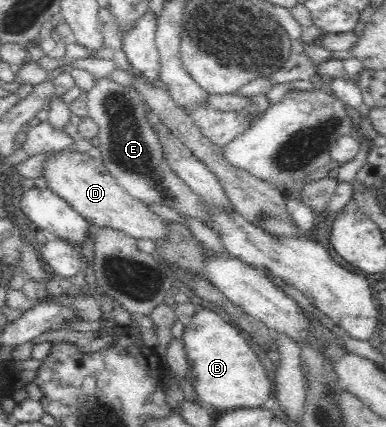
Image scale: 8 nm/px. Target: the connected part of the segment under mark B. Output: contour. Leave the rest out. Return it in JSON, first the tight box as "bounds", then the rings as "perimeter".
{"bounds":[182,305,273,410],"perimeter":[[[203,305],[185,325],[182,337],[190,365],[191,384],[201,402],[211,410],[254,409],[268,400],[273,385],[262,361],[236,324],[220,317],[218,309]]]}

